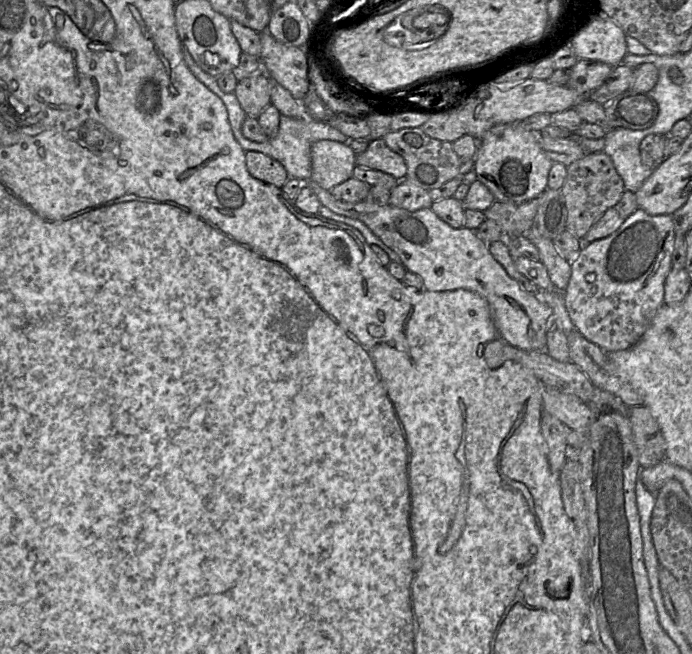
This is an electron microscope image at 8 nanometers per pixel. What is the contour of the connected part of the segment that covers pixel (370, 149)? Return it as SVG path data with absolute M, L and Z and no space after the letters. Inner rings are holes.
M383 138L369 142L367 149L356 155L356 165L379 170L403 180L407 175L407 164L404 158L390 149Z

